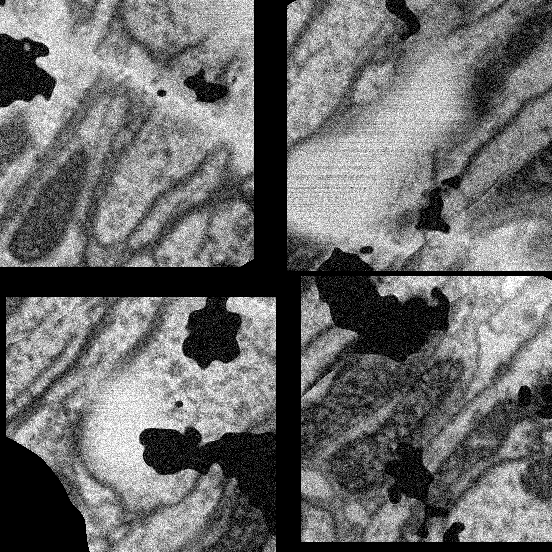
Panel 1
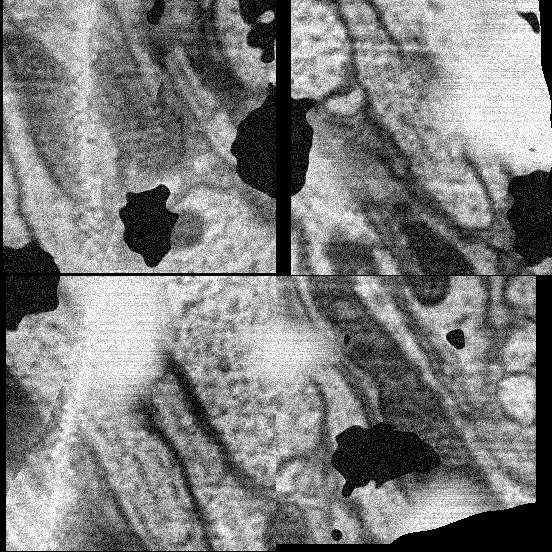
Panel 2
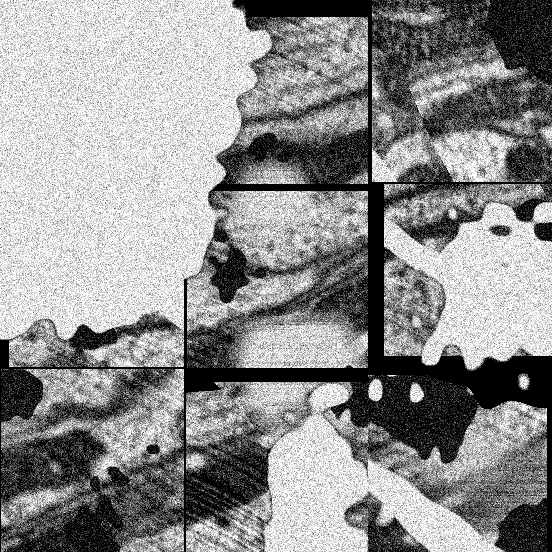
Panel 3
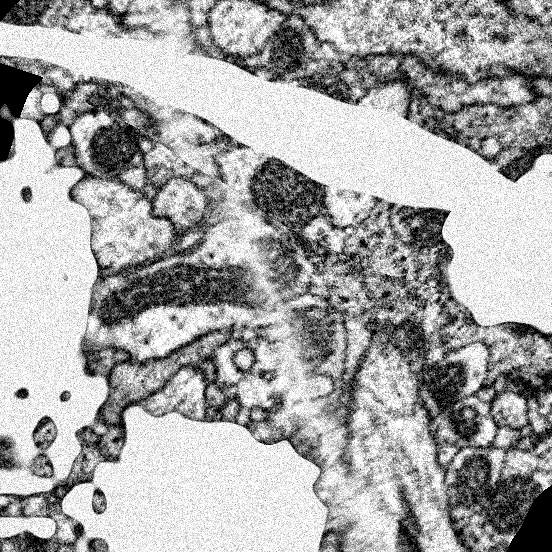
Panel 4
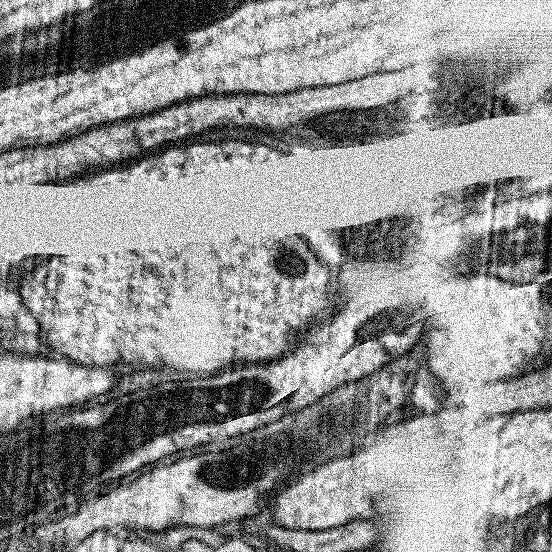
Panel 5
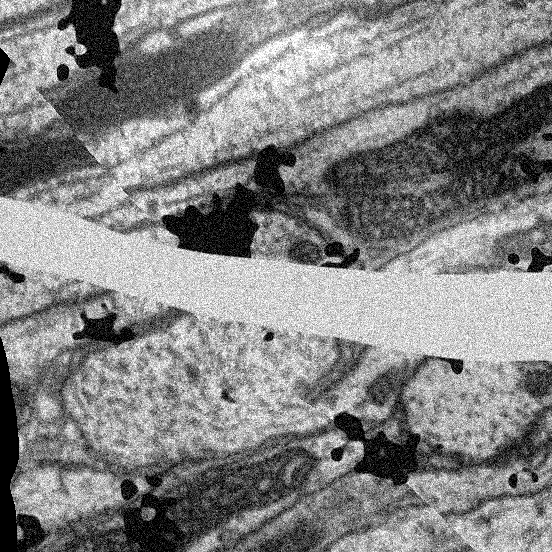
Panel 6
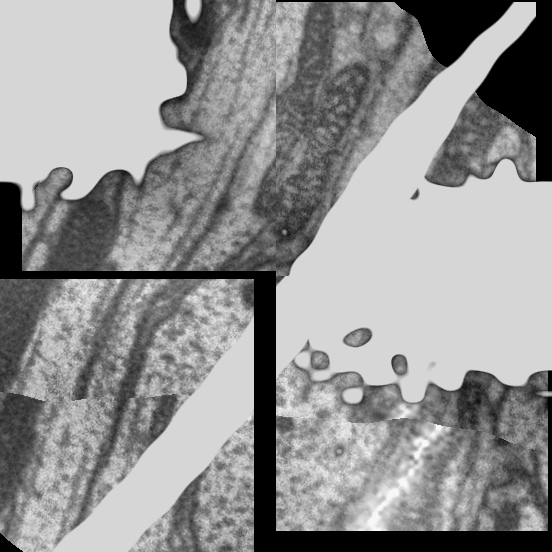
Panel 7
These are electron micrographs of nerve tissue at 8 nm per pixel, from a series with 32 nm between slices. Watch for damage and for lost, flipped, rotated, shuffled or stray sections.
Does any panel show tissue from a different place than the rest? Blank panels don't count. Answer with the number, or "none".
4

